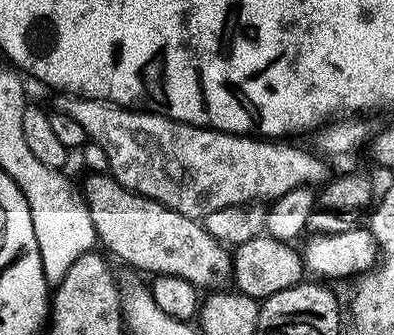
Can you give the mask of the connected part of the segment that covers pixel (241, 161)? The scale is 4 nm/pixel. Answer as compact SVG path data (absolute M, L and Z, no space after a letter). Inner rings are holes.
M61 94L56 97L56 107L71 114L92 143L103 146L107 154L108 171L128 191L162 203L179 214L203 218L211 210L223 210L236 204L252 205L254 202L274 202L288 191L303 186L321 186L326 183L329 168L320 155L305 148L288 148L288 143L274 142L269 138L233 136L230 132L217 132L214 128L196 128L163 116L159 112L123 108L108 100L86 100L84 96Z

